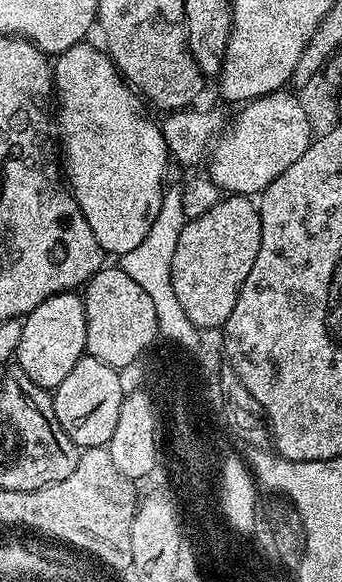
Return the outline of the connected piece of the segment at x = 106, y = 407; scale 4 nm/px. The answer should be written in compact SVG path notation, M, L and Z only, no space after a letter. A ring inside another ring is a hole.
M86 353L52 392L55 417L59 417L59 425L63 425L67 437L71 437L78 449L104 447L111 441L115 421L119 421L121 402L127 394L127 387L121 384L121 375L118 368Z

